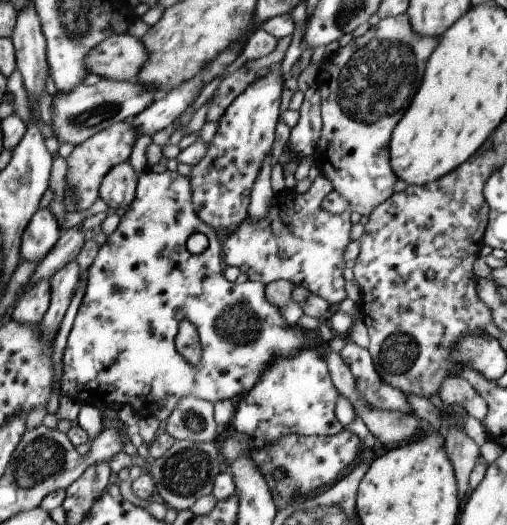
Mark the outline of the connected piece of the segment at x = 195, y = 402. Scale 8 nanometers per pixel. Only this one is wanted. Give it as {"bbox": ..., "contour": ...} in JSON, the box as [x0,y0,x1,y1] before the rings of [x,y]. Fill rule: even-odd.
{"bbox":[164,395,220,442],"contour":[[[194,395],[180,397],[165,421],[164,431],[174,440],[214,442],[220,430],[213,421],[213,404]]]}

